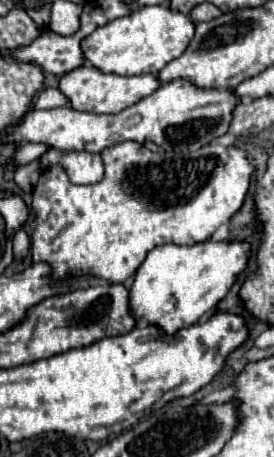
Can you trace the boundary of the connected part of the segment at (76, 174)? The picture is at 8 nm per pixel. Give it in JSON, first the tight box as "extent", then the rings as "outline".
{"extent":[41,149,103,185],"outline":[[[49,149],[45,155],[41,155],[43,169],[47,169],[55,163],[63,165],[71,183],[75,183],[75,185],[91,185],[103,177],[103,163],[97,153]]]}

